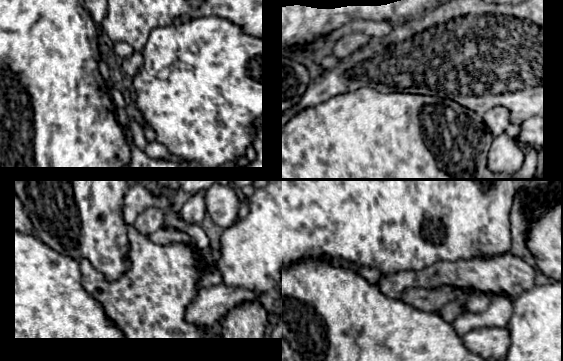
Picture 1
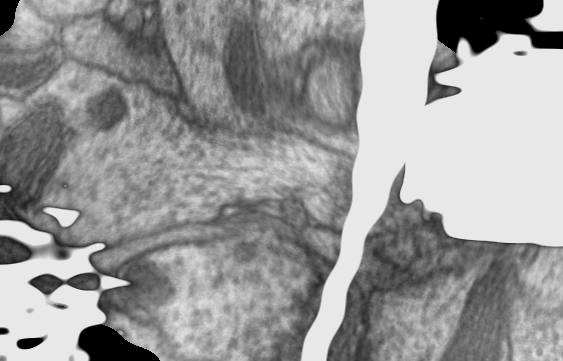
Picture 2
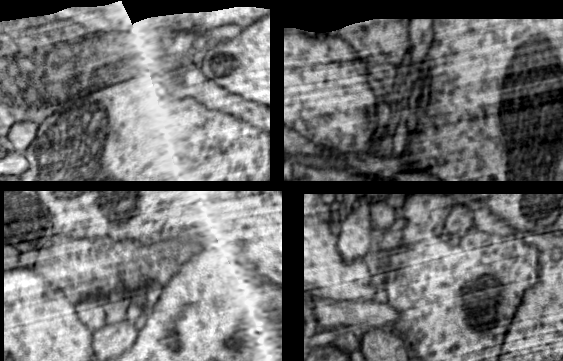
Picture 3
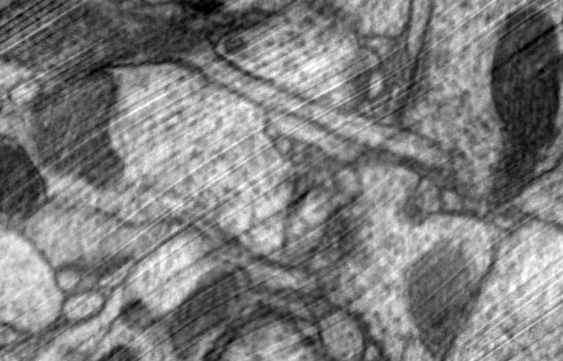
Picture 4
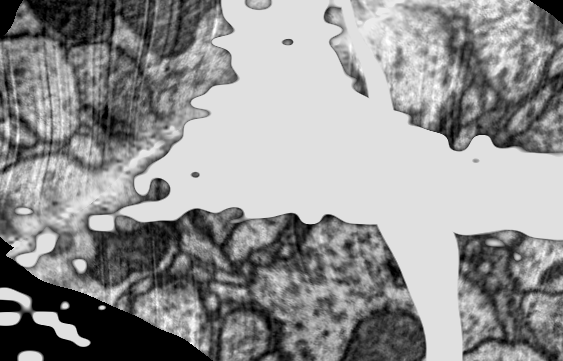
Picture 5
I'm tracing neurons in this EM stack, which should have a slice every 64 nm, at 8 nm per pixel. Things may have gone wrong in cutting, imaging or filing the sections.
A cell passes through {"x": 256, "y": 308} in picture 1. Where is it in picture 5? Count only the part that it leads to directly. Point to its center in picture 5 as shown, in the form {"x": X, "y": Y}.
{"x": 243, "y": 338}

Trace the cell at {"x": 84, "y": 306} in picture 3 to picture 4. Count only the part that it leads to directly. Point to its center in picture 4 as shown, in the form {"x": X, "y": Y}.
{"x": 67, "y": 278}

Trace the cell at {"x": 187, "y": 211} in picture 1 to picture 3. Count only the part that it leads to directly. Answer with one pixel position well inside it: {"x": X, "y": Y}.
{"x": 382, "y": 216}

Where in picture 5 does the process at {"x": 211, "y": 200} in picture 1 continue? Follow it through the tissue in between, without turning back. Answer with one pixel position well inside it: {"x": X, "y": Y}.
{"x": 261, "y": 225}

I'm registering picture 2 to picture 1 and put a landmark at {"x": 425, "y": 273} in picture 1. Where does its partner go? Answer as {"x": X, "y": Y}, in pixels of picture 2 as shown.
{"x": 142, "y": 76}

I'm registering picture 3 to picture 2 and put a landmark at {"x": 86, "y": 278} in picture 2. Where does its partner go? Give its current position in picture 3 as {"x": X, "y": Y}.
{"x": 173, "y": 58}

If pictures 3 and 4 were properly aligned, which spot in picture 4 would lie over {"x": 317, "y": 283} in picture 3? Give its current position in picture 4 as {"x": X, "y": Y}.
{"x": 269, "y": 245}

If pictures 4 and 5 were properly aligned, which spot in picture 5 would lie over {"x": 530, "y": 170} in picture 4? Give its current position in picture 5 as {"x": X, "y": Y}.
{"x": 561, "y": 286}

